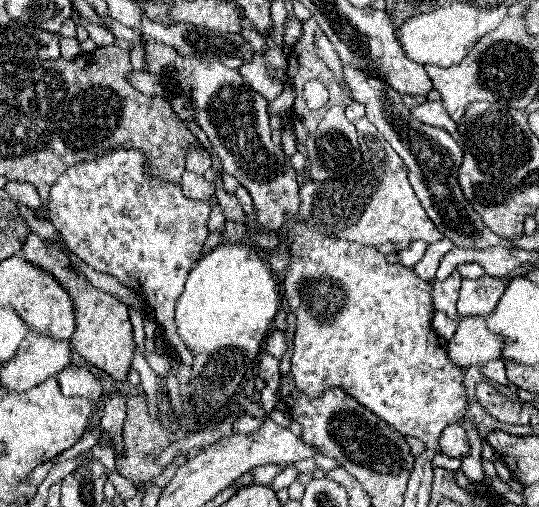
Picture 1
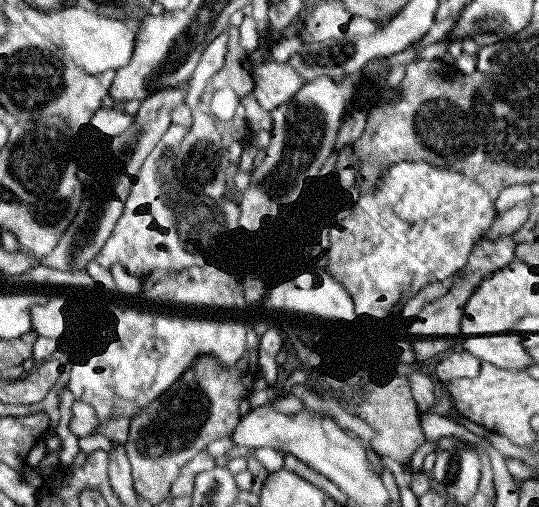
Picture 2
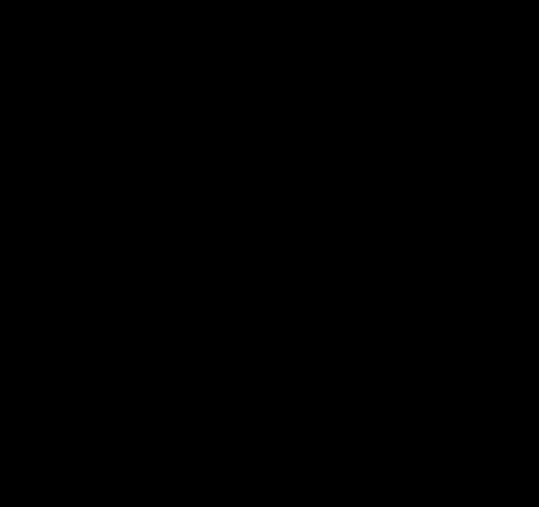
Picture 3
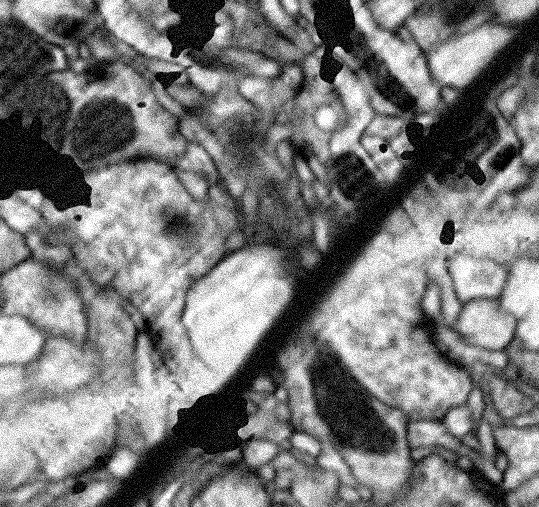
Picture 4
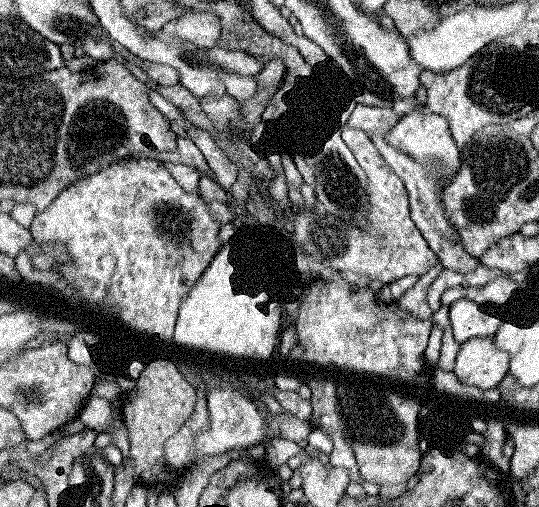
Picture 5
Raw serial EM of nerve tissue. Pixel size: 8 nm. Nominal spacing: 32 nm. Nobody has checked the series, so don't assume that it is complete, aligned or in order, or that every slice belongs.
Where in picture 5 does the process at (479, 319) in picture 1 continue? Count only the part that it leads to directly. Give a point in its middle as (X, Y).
(480, 363)

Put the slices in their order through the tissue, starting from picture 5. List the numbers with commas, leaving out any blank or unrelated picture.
5, 4, 2, 1

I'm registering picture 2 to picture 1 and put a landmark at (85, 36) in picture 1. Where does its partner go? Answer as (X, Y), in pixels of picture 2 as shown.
(453, 49)

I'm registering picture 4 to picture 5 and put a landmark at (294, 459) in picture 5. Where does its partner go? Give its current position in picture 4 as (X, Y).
(277, 460)

